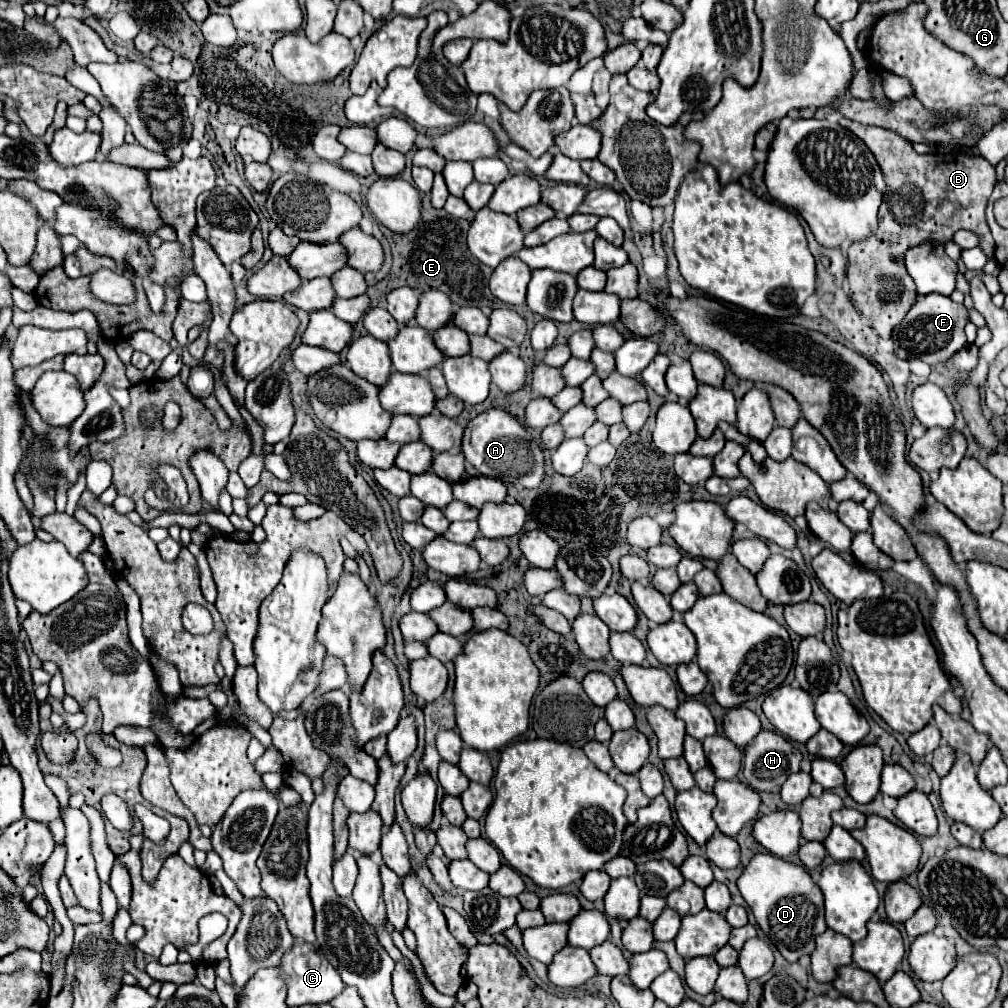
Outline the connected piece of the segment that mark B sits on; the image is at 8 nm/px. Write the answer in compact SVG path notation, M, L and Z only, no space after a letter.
M840 118L840 124L854 132L876 156L882 176L886 180L884 204L878 210L878 230L866 240L852 242L848 248L848 284L850 296L860 312L872 320L874 330L882 338L890 338L892 330L908 314L918 300L916 284L904 268L904 254L908 248L924 242L952 240L960 228L972 230L980 236L980 248L990 256L994 252L994 238L986 224L986 204L996 184L994 168L982 156L954 154L916 154L912 142L902 136Z

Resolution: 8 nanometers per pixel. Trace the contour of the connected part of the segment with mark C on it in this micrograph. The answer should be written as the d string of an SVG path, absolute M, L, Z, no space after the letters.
M296 942L292 946L292 950L286 952L286 956L282 956L280 970L282 970L282 978L288 984L288 1000L286 1000L288 1006L330 1002L346 986L338 974L338 970L326 960L326 956L322 956L322 952L318 948L314 948L312 944L306 944L306 942Z

